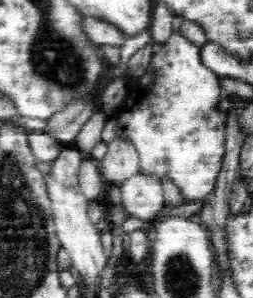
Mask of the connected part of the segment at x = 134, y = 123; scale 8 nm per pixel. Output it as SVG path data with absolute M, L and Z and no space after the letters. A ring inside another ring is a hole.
M179 29L171 32L161 52L151 57L144 74L128 79L127 98L114 115L116 138L128 140L138 150L138 172L160 179L167 176L188 203L203 200L213 190L225 152L227 113L217 108L221 79L202 63L200 52L201 48L185 39Z

